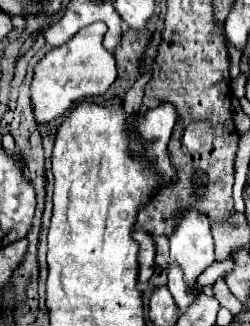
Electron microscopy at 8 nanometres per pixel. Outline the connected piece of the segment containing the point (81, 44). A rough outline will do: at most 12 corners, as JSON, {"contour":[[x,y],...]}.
{"contour":[[104,22],[34,68],[34,120],[64,116],[116,80]]}

